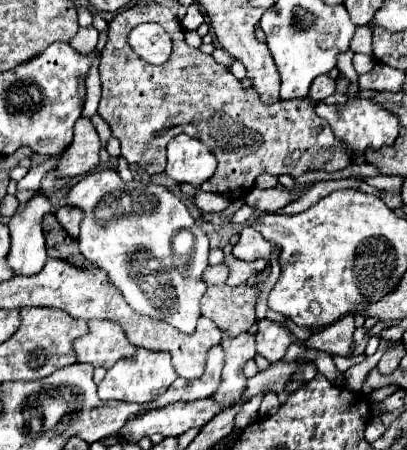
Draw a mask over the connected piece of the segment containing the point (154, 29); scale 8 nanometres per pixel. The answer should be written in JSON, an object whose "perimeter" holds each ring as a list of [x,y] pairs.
{"perimeter":[[[140,24],[128,36],[130,46],[150,64],[164,64],[172,52],[172,40],[160,24]]]}

